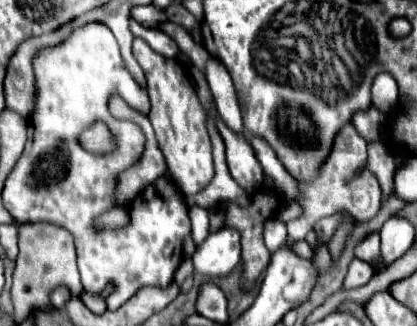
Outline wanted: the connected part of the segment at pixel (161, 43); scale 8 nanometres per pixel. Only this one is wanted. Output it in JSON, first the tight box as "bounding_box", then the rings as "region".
{"bounding_box":[130,18,178,58],"region":[[[134,18],[130,20],[130,30],[134,36],[146,40],[150,44],[150,48],[154,48],[156,52],[164,52],[168,58],[176,58],[178,56],[178,44],[168,36],[164,34],[162,30],[156,30],[156,28],[146,28],[142,26],[140,22],[136,22]]]}

